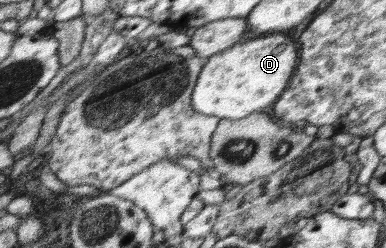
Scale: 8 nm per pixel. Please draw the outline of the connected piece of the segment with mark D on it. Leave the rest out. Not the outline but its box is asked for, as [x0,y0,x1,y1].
[192,34,298,119]

